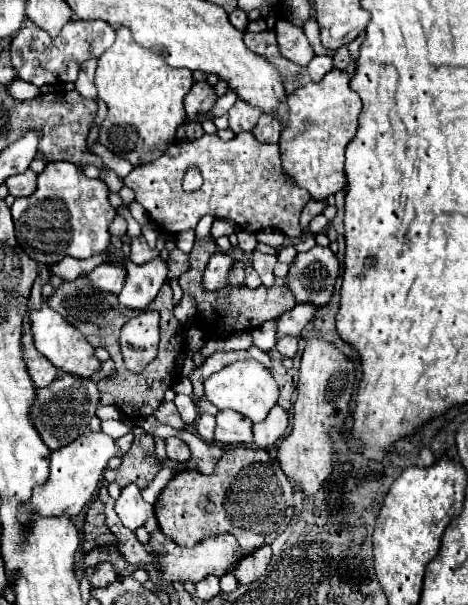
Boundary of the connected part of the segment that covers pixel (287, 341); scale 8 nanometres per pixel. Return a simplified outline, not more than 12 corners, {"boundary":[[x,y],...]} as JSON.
{"boundary":[[283,337],[277,341],[277,351],[283,357],[297,355],[297,339]]}

